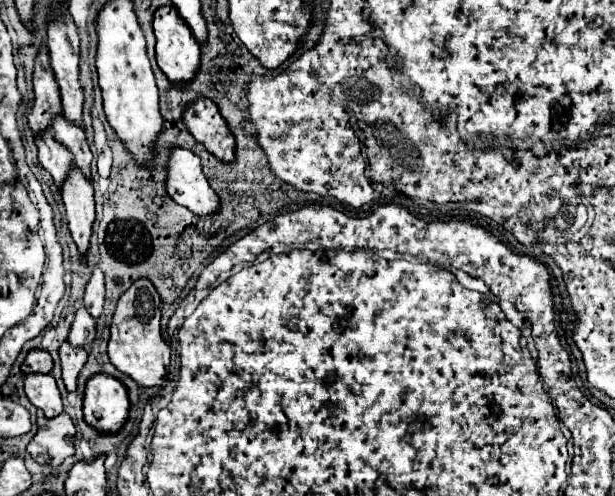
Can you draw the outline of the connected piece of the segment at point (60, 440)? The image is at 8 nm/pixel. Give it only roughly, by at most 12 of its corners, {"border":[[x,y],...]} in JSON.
{"border":[[37,412],[27,454],[45,466],[73,456],[75,426],[63,412]]}

